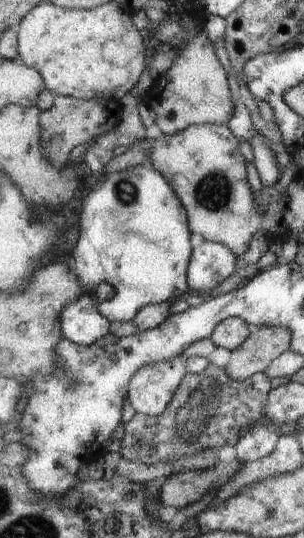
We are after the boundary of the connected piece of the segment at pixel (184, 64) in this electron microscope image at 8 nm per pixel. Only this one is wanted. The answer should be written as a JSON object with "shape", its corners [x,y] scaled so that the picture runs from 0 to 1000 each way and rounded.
{"shape":[[[553,30],[533,45],[516,45],[516,54],[507,65],[533,82],[563,84],[576,95],[592,87],[572,121],[507,151],[477,178],[474,191],[513,210],[520,238],[539,251],[569,251],[632,232],[747,232],[770,216],[773,197],[750,162],[750,134],[717,113],[678,54],[605,56],[586,39]]]}

